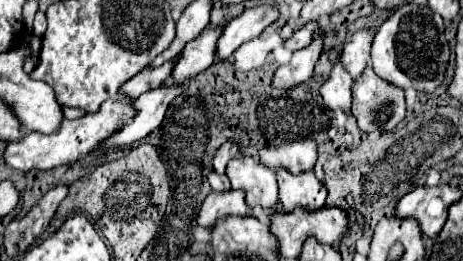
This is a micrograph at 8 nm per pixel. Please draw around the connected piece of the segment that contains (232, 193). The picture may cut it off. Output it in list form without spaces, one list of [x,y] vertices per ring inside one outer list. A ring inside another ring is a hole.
[[[225,190],[225,192],[209,192],[209,196],[203,200],[197,222],[205,228],[211,228],[215,220],[221,220],[223,216],[247,216],[249,206],[245,202],[243,190]]]

